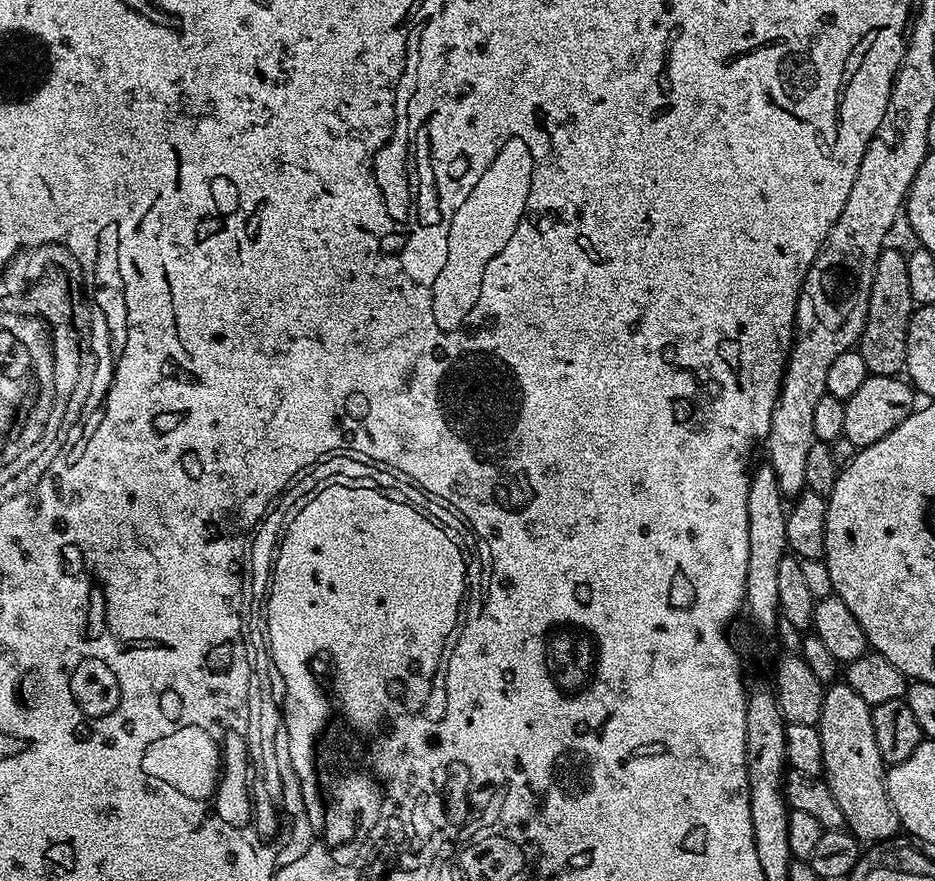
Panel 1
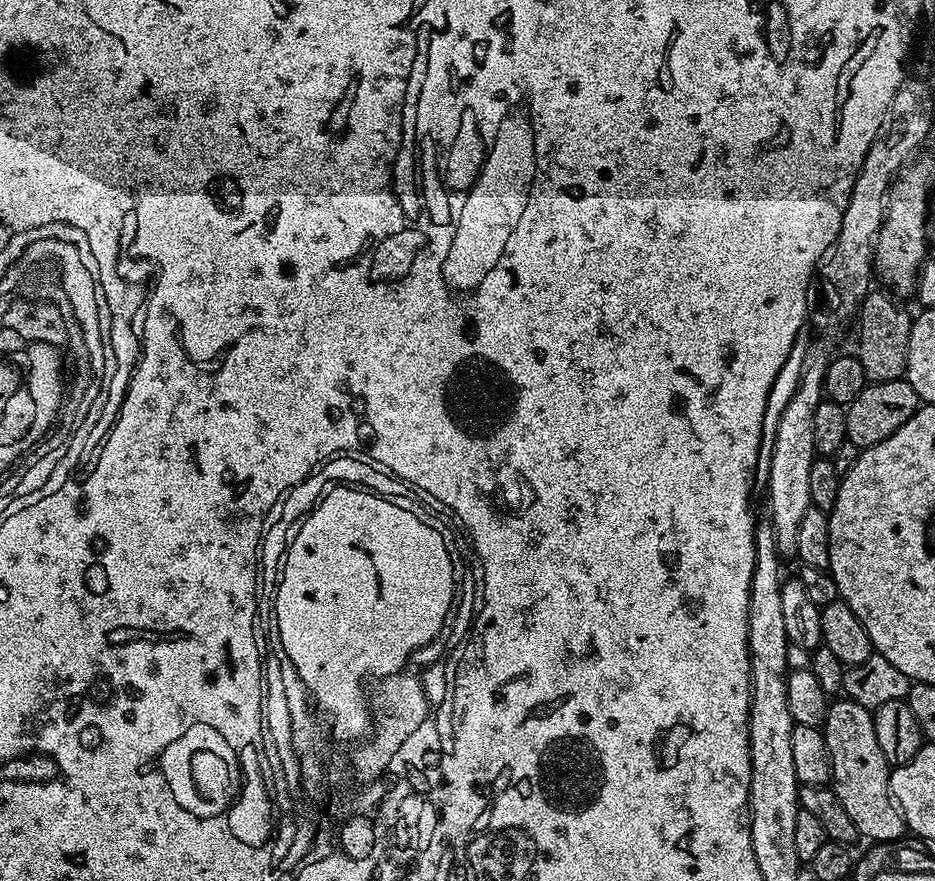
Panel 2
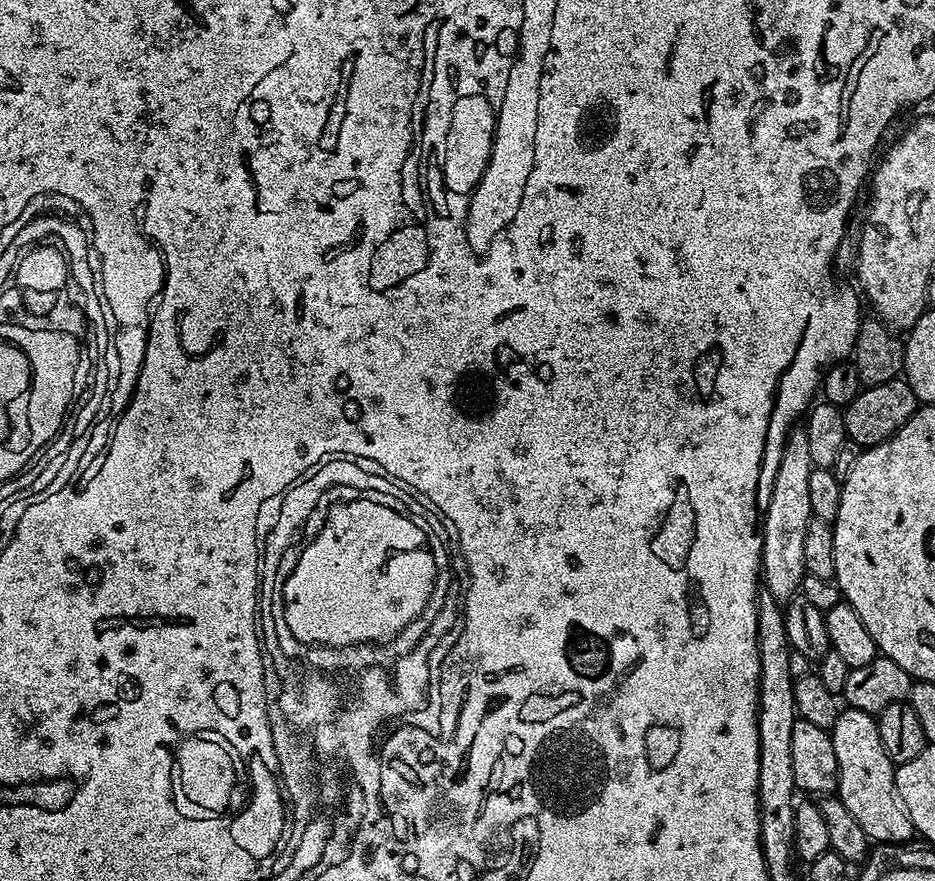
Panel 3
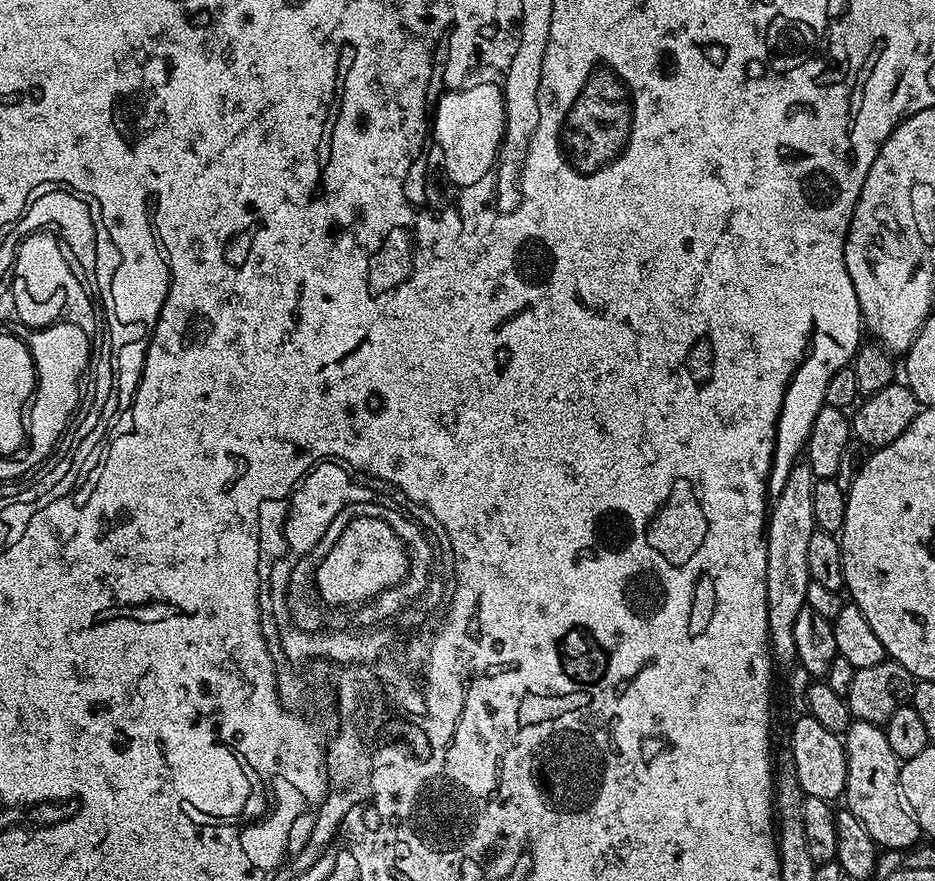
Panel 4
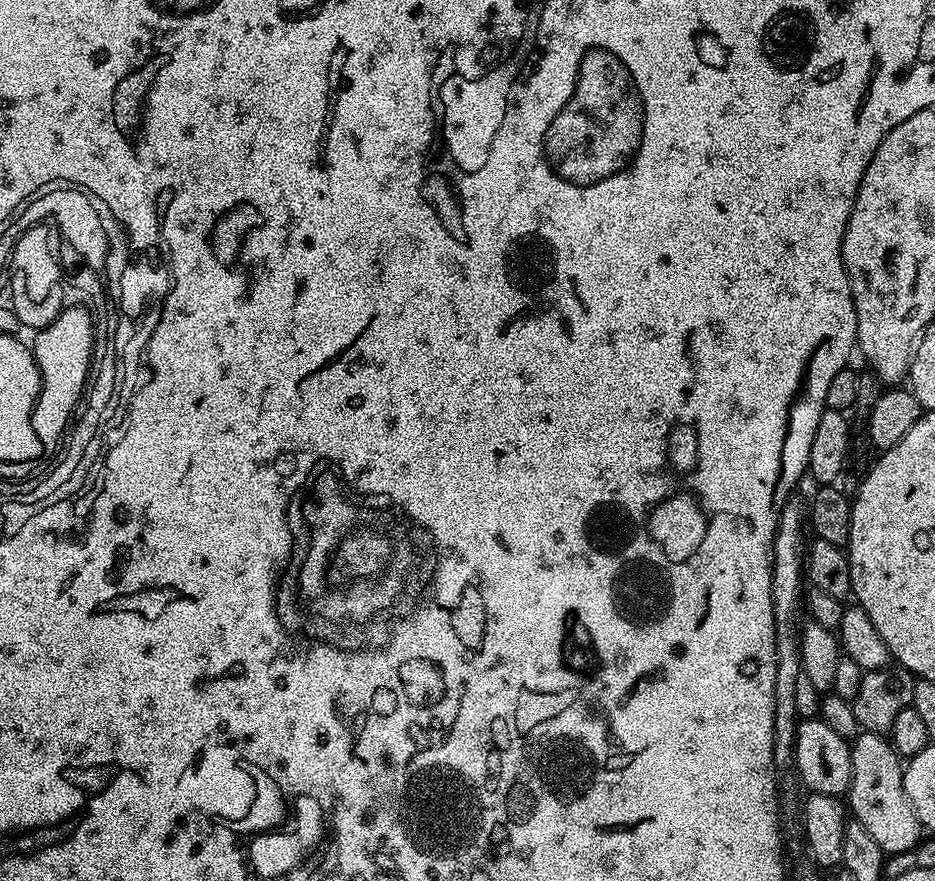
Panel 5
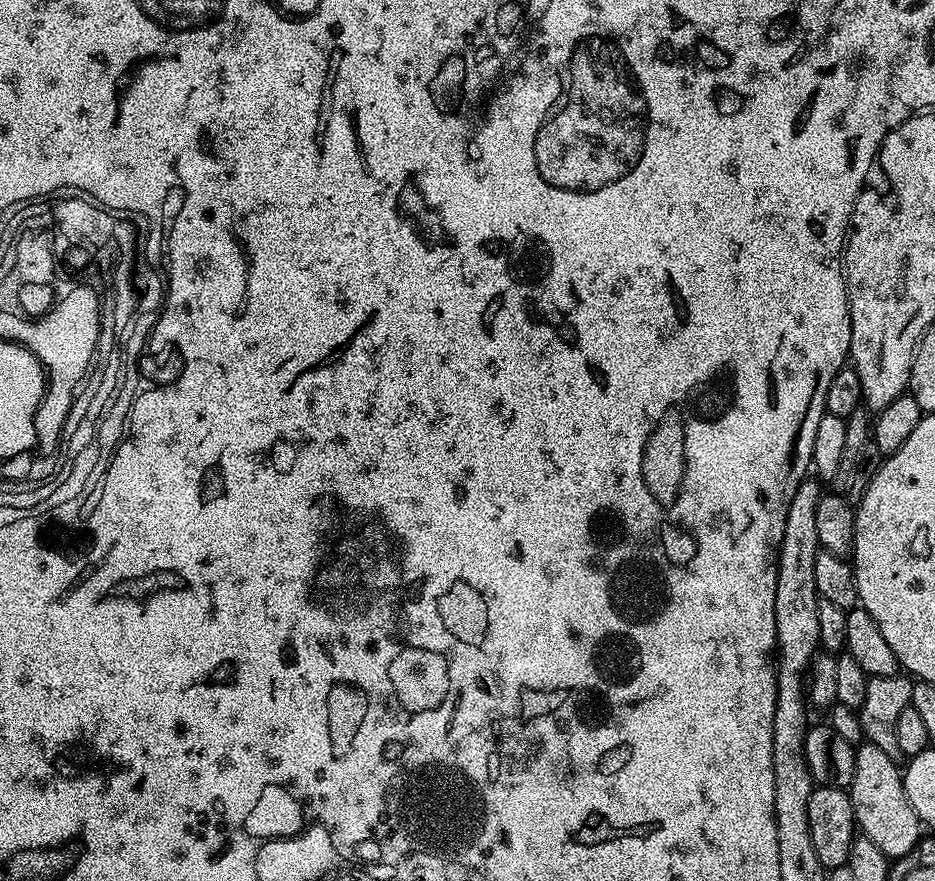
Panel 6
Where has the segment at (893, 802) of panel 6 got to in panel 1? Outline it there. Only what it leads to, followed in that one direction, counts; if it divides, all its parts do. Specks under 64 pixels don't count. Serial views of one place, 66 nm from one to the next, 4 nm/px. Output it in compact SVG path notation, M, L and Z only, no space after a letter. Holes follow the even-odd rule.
M833 682L824 689L822 714L818 725L822 738L824 759L823 779L834 794L834 802L842 806L847 831L857 840L888 840L902 825L898 814L888 801L886 787L886 765L882 754L878 754L878 742L874 742L872 709L850 686Z

